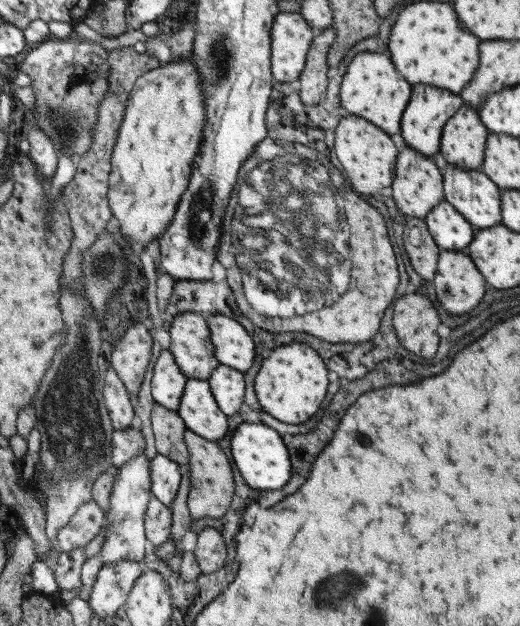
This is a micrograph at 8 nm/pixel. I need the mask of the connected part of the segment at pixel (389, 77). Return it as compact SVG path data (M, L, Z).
M363 50L351 58L346 69L339 91L345 114L363 117L390 136L400 133L403 113L412 97L412 86L396 71L389 55Z

